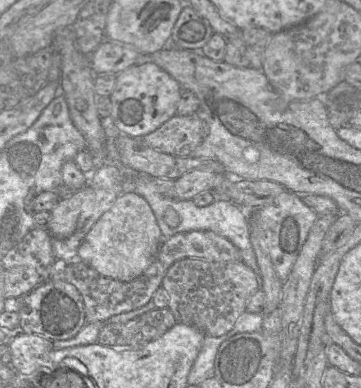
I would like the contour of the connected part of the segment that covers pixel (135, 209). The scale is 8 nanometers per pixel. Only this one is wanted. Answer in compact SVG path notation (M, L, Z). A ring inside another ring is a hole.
M135 192L121 194L91 228L77 250L80 258L101 275L129 282L141 275L154 260L162 234L147 201Z

